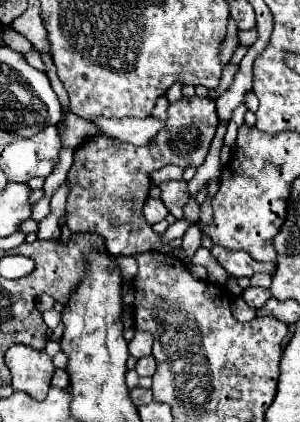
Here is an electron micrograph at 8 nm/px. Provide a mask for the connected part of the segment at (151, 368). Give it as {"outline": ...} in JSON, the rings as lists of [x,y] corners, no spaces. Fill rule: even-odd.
{"outline":[[[147,355],[147,357],[139,359],[135,371],[137,371],[139,377],[151,377],[155,373],[155,359],[153,359],[153,355]]]}

